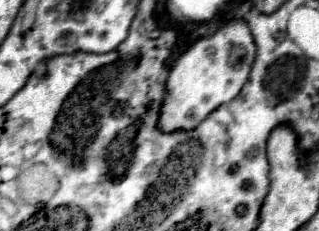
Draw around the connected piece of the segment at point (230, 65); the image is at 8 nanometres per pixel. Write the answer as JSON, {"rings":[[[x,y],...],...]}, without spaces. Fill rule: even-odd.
{"rings":[[[242,19],[228,21],[214,35],[198,39],[173,65],[166,83],[166,101],[158,125],[172,133],[174,129],[194,129],[216,107],[230,103],[248,81],[256,57],[254,37]]]}

